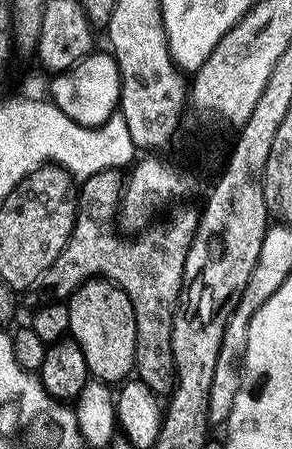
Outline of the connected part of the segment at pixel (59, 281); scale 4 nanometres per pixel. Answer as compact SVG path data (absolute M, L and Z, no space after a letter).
M108 169L103 171L99 175L94 177L84 178L83 184L79 189L78 196L78 215L77 222L75 223L74 233L70 237L70 242L67 243L67 247L63 250L62 255L59 256L57 262L45 273L45 277L42 278L39 284L39 288L36 290L35 295L38 297L38 302L45 303L65 303L68 302L69 298L73 296L73 293L79 291L88 281L94 279L104 279L112 283L112 285L118 285L120 289L129 296L131 299L131 307L135 307L135 323L137 324L137 367L135 370L136 376L141 380L149 389L152 389L154 393L158 395L169 395L172 394L175 388L175 370L173 368L173 320L177 314L177 306L181 303L181 290L185 287L185 268L187 267L187 255L191 251L193 246L193 240L197 234L197 229L201 225L201 218L197 212L193 209L185 210L181 209L173 218L170 219L166 225L161 225L156 229L156 227L150 227L140 234L137 238L138 241L120 241L117 238L117 233L113 230L113 223L115 227L115 222L119 217L119 210L123 200L123 177L118 170Z

